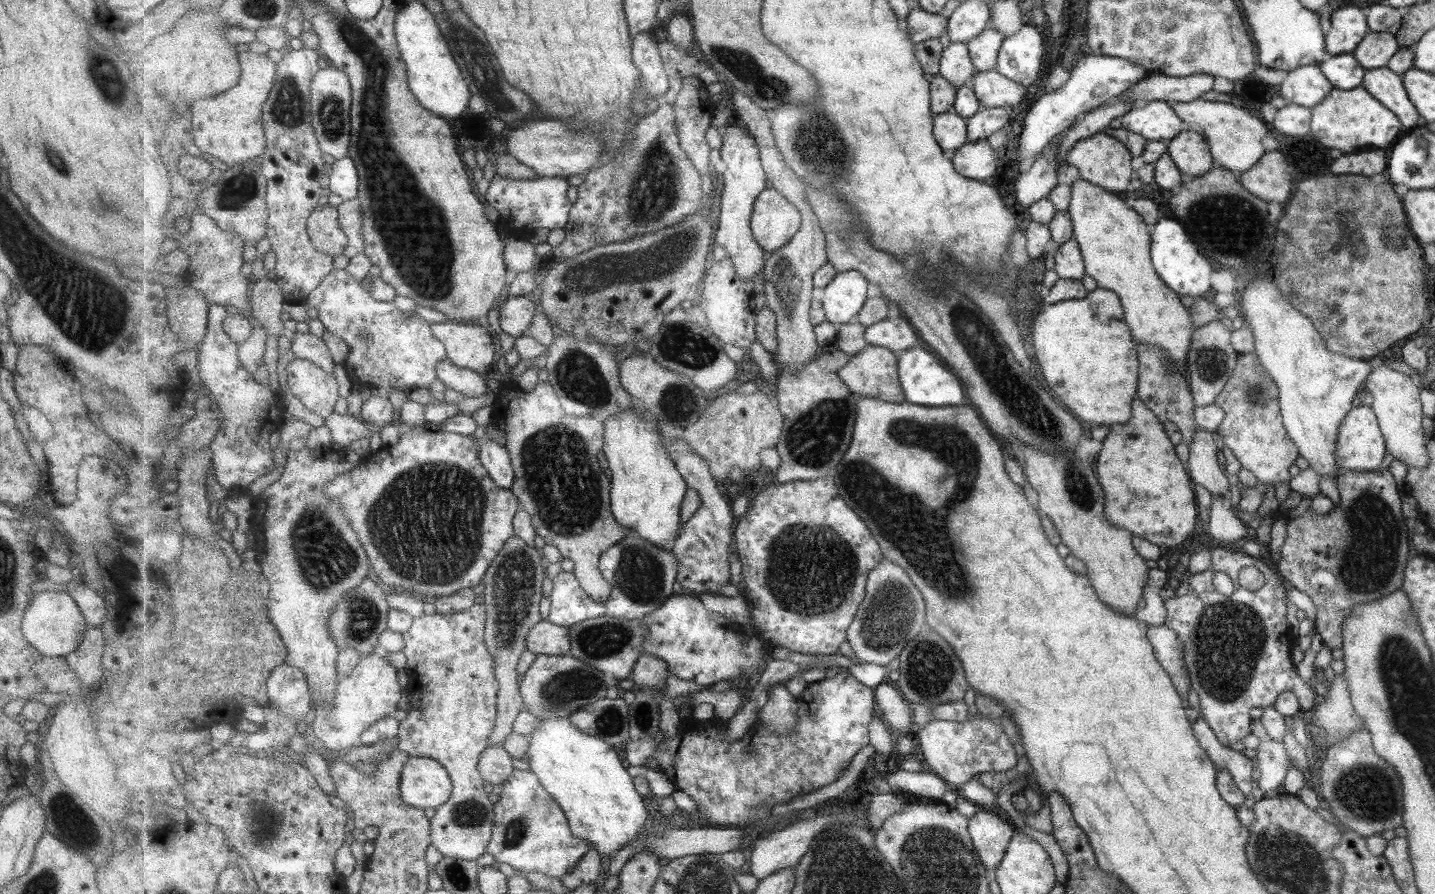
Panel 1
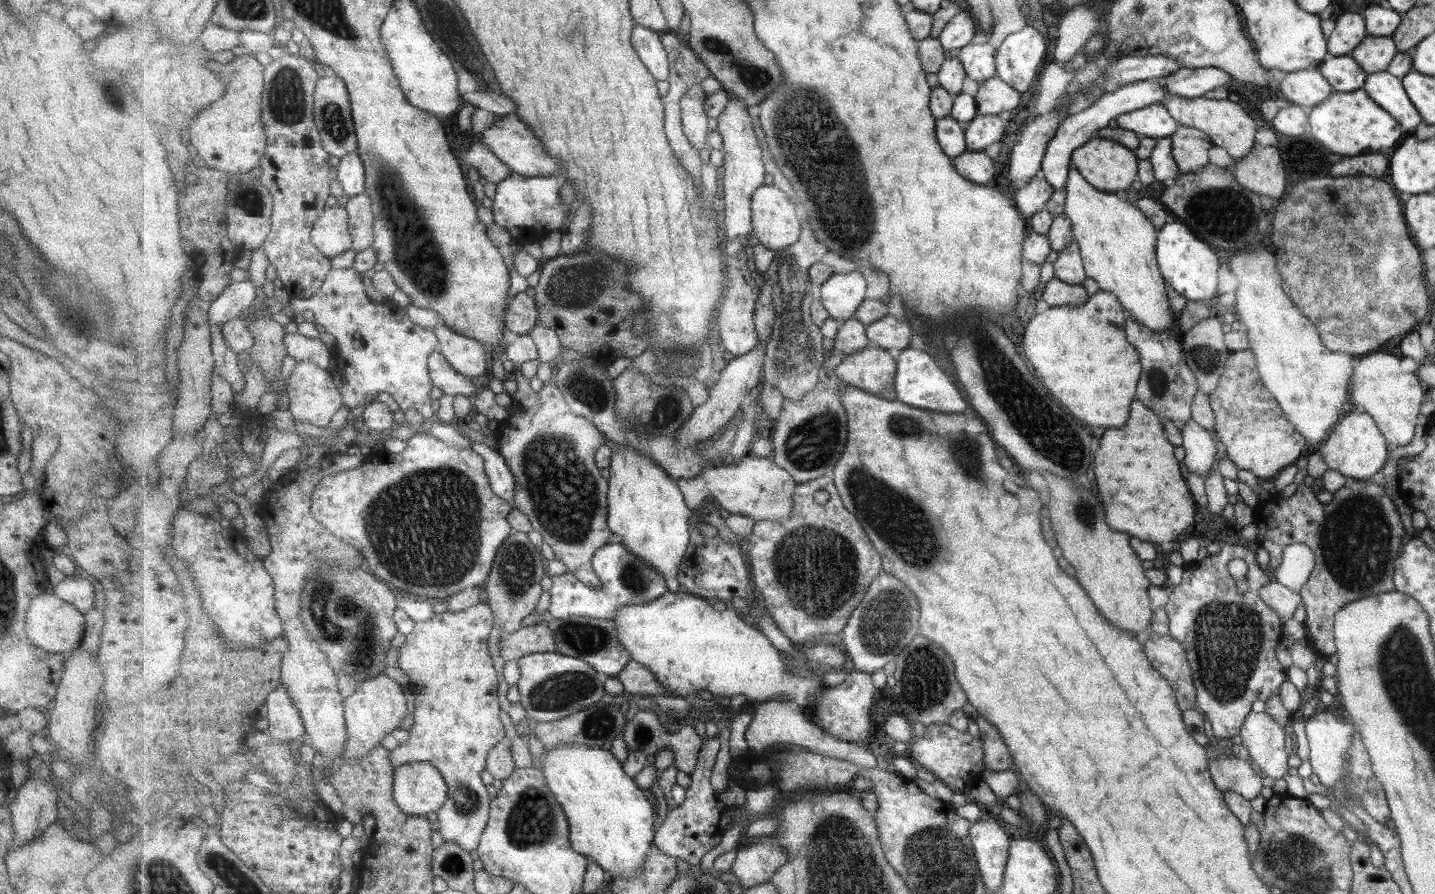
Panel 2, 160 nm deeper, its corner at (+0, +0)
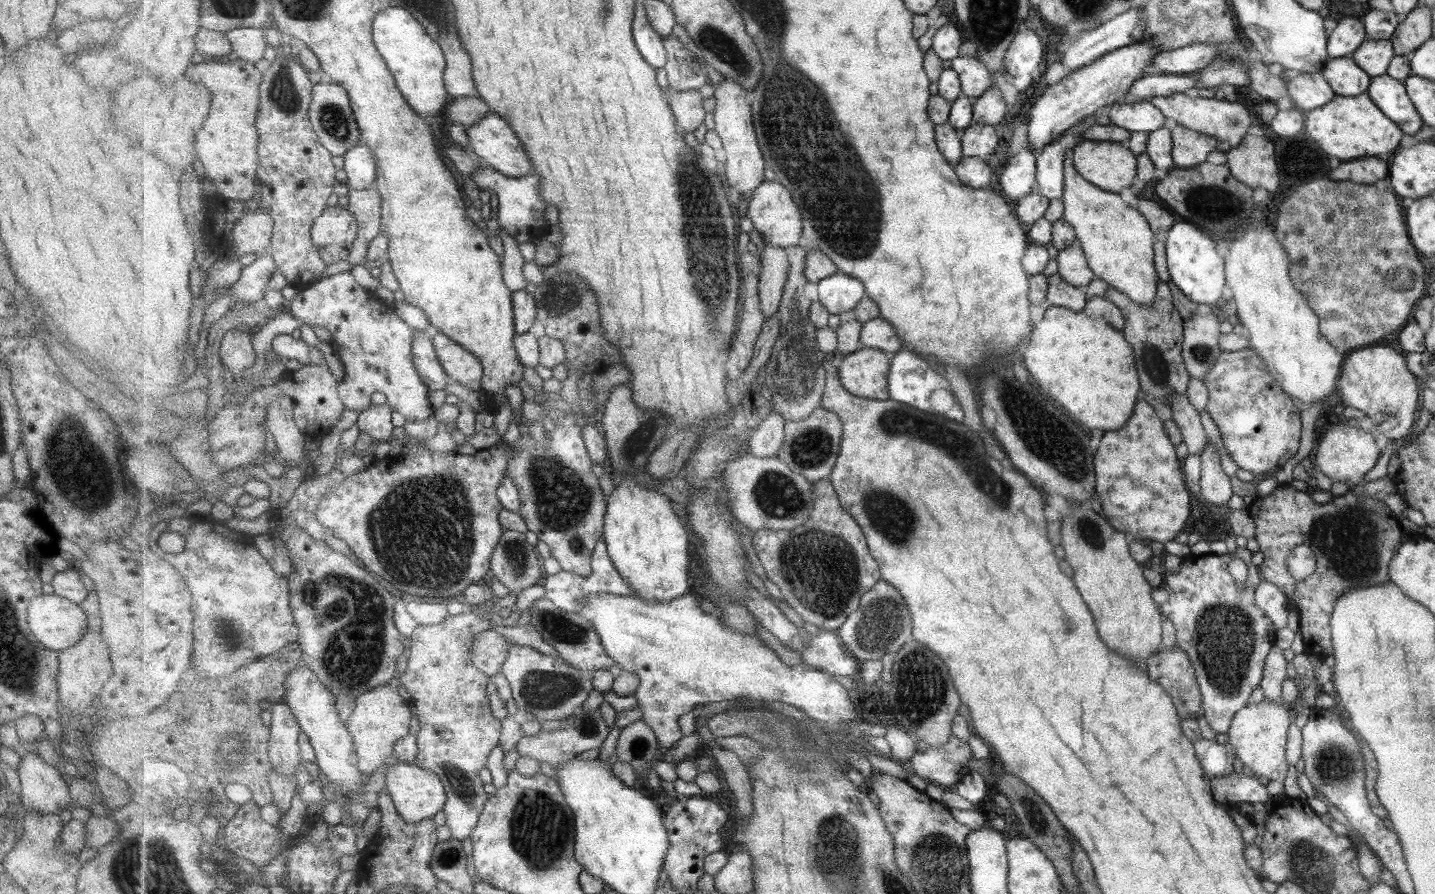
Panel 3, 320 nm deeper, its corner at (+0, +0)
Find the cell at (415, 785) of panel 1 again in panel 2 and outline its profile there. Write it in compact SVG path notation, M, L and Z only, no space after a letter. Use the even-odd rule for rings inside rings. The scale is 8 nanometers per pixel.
M404 764L394 773L394 797L403 812L409 816L425 816L444 807L449 787L434 764Z

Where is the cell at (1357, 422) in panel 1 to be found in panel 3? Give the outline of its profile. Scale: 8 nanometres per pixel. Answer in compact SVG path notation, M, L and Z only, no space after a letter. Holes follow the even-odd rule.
M1338 422L1329 427L1327 432L1319 438L1317 450L1315 450L1314 466L1319 469L1332 482L1345 482L1353 487L1361 482L1363 474L1369 472L1379 456L1379 448L1375 446L1369 432L1359 430L1359 427L1347 426L1347 423Z

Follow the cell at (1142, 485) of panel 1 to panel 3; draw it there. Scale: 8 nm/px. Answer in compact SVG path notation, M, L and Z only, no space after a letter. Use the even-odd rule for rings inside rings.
M1143 400L1135 405L1135 416L1127 420L1117 432L1105 432L1095 454L1095 492L1101 498L1103 514L1119 532L1127 532L1137 538L1147 538L1155 542L1169 542L1177 532L1181 532L1189 516L1189 492L1183 486L1183 475L1175 458L1175 448L1163 432L1161 420L1153 408Z

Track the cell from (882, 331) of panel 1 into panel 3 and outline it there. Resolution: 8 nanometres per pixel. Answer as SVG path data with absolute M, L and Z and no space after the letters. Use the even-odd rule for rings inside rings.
M883 317L864 323L860 337L863 347L877 348L890 355L894 355L904 348L895 327Z

